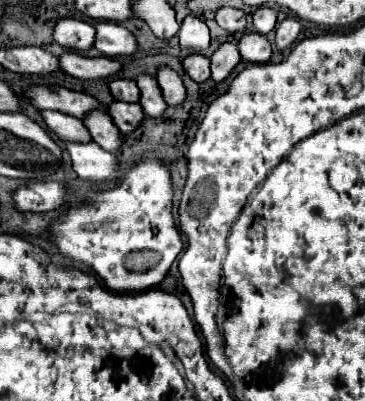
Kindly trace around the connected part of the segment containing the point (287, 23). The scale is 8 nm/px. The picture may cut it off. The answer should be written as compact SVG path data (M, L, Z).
M285 18L285 20L277 26L277 38L275 38L277 46L279 46L279 48L291 46L291 44L297 40L299 30L301 30L301 26L299 26L299 22L297 22L295 18Z

